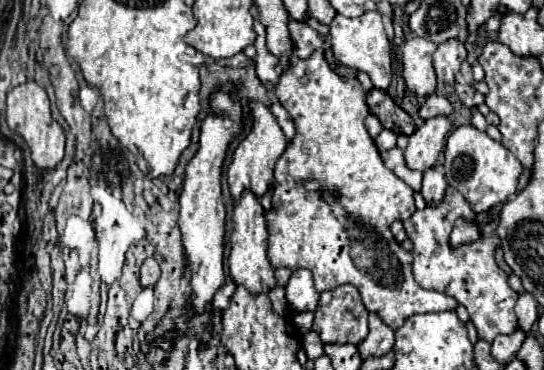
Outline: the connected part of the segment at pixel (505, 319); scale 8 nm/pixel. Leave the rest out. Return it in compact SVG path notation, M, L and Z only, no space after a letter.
M447 188L441 204L425 206L423 210L415 212L409 220L403 222L407 238L413 242L413 274L421 288L437 290L443 294L453 296L461 306L469 310L469 318L477 328L477 334L485 342L493 342L499 334L513 334L517 326L515 316L515 302L519 294L511 290L507 282L507 274L495 262L495 250L499 248L497 224L499 212L489 210L489 220L479 226L481 238L475 242L467 242L461 246L451 246L451 230L457 218L465 218L467 222L475 220L475 212L463 198L463 194L455 188Z

